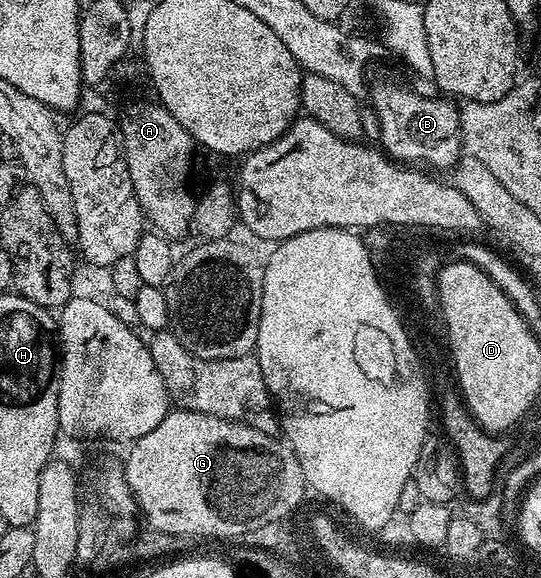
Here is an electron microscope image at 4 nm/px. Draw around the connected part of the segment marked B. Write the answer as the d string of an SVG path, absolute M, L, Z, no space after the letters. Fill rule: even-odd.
M378 66L371 79L371 101L378 112L380 148L396 162L418 163L423 161L439 169L450 170L462 155L459 110L450 100L422 98L409 88L402 75L395 71L391 83L399 88L399 98L393 94L391 83L386 79L387 71Z

